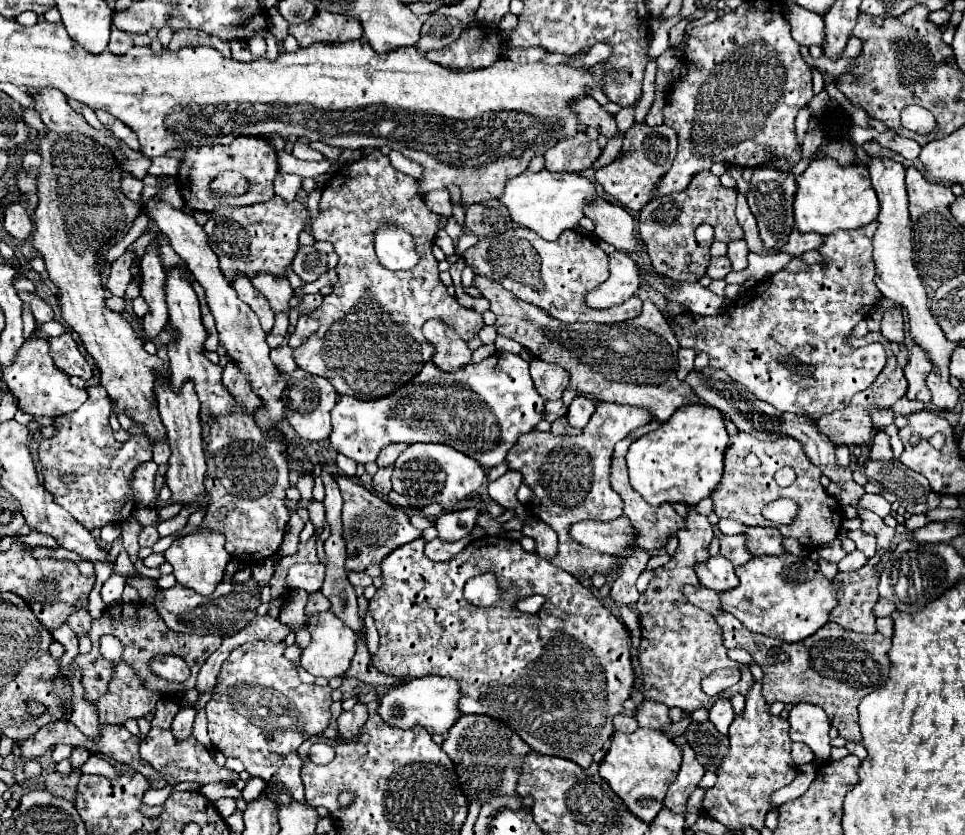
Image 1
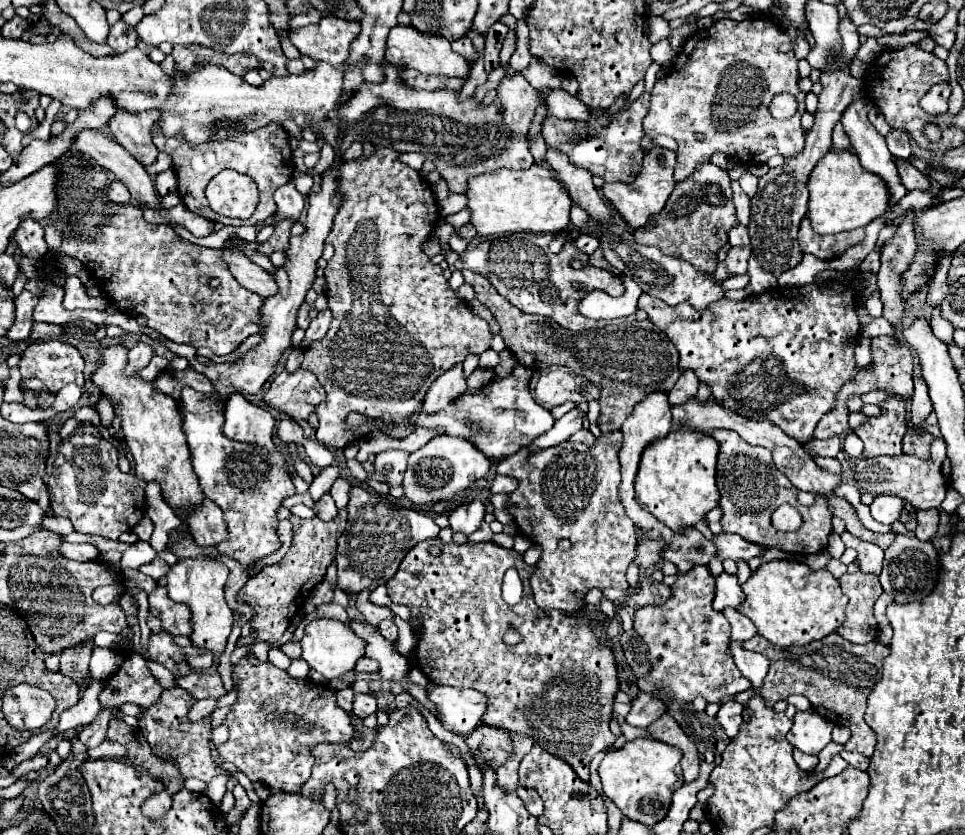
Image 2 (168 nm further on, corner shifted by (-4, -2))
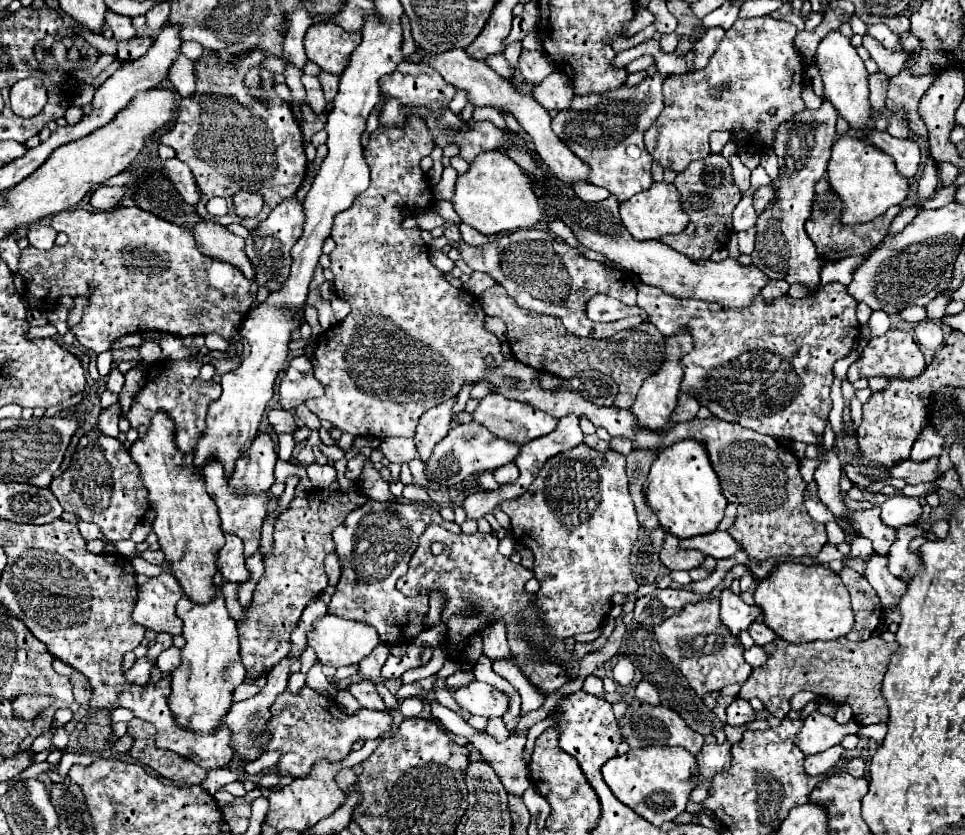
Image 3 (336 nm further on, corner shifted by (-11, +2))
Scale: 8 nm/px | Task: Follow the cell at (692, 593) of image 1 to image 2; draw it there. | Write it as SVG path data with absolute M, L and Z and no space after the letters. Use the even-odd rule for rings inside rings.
M725 609L723 615L725 615L727 621L731 623L731 629L733 629L731 637L733 637L733 639L747 641L747 639L751 639L751 637L757 633L757 629L755 629L755 625L751 623L751 619L747 619L745 615L741 615L737 609Z

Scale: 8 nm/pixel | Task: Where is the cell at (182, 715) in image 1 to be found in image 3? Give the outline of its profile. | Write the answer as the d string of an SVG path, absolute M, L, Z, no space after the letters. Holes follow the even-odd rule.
M240 685L240 687L236 687L234 693L232 693L232 701L236 703L236 701L242 701L242 699L248 699L248 697L256 695L258 691L260 691L258 685Z

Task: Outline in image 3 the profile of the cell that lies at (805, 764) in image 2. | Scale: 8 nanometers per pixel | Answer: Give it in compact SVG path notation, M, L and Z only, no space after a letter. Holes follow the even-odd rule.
M840 745L826 749L824 753L814 753L814 755L806 755L804 761L804 769L808 775L820 775L826 773L828 769L832 769L836 765L836 761L840 759L840 755L844 753L844 749Z

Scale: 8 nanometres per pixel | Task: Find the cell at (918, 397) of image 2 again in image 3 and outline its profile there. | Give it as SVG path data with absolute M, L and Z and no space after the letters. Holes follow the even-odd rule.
M928 419L926 425L922 427L922 431L920 431L920 437L916 439L916 443L912 447L910 457L914 461L924 461L928 457L936 457L942 451L942 443L944 443L944 439L940 437L938 427Z

